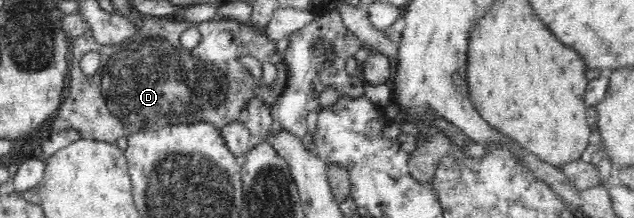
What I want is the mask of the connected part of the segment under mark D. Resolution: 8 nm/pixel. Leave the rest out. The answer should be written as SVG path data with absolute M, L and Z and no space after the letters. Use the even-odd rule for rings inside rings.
M144 17L133 21L139 27L139 33L119 45L101 45L92 31L73 38L69 54L69 85L55 123L51 125L52 131L63 133L72 130L83 139L113 144L120 137L138 131L199 120L207 120L221 129L239 119L253 96L273 105L285 91L289 70L283 55L277 53L277 42L269 35L257 35L243 53L256 60L259 70L263 63L271 63L277 69L272 83L259 81L259 85L255 85L253 75L239 61L241 22L217 19L195 24L174 17ZM190 26L197 27L201 34L200 42L193 49L185 48L179 42L180 34ZM89 51L97 51L101 55L100 66L92 76L85 75L79 67Z

